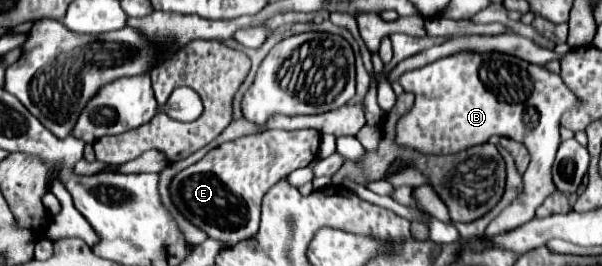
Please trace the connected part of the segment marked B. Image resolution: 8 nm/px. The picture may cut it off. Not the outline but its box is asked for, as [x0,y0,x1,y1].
[395,52,577,236]

